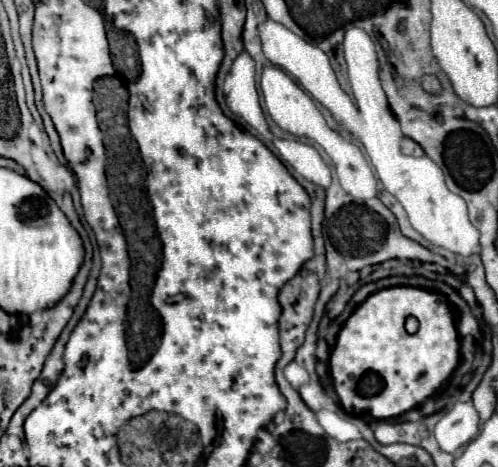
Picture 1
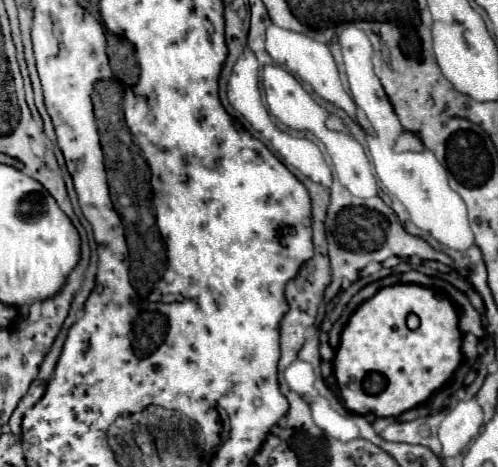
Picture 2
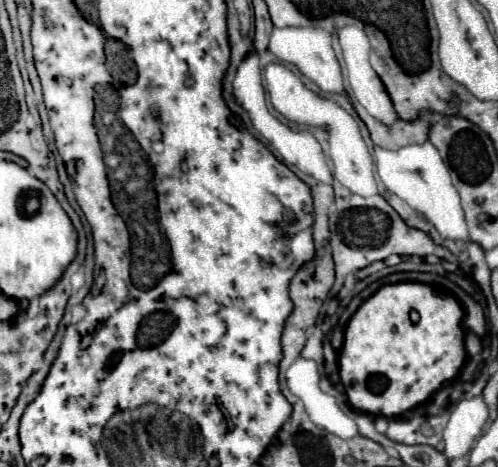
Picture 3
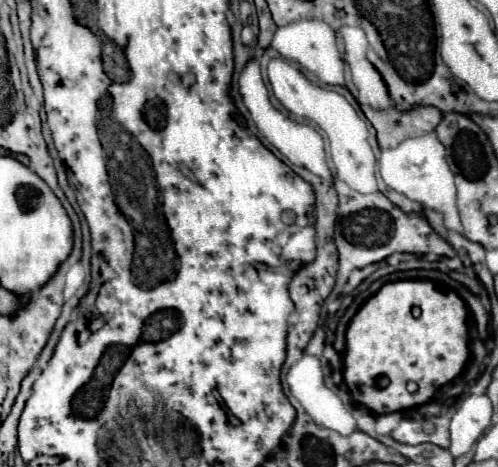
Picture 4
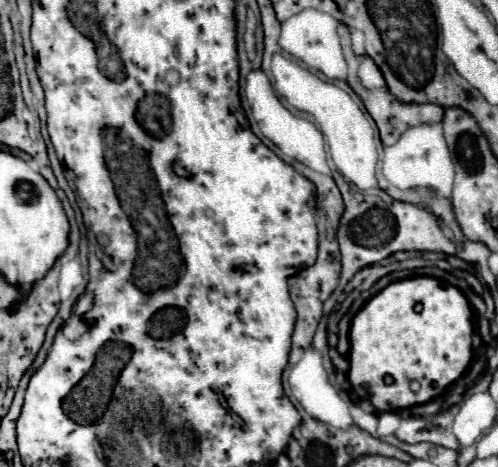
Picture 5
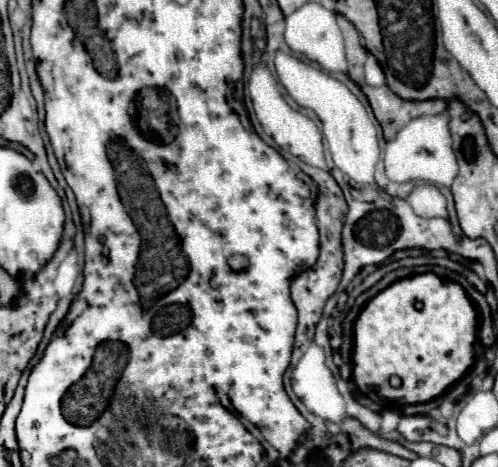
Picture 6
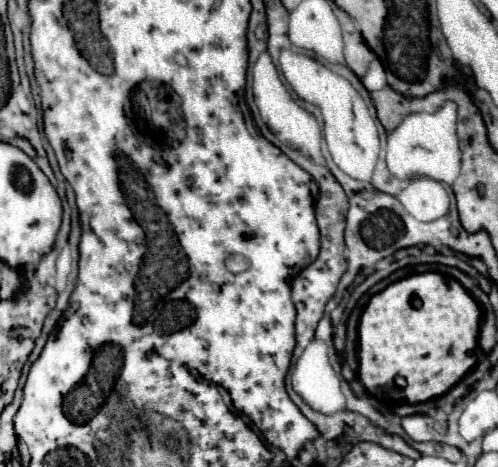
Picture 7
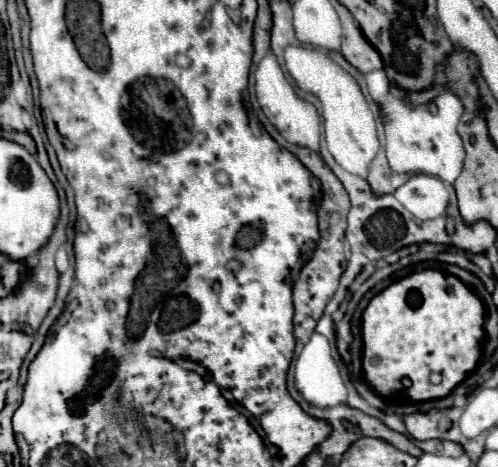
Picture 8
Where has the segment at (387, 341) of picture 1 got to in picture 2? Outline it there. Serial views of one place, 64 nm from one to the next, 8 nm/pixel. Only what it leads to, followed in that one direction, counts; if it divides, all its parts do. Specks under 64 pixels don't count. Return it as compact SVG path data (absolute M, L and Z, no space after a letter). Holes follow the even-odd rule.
M396 284L378 290L350 316L346 328L340 334L340 346L334 356L334 376L346 410L362 416L374 414L376 418L388 418L400 416L402 412L424 404L453 378L464 361L462 338L452 300L436 296L430 288L418 284ZM410 312L420 318L420 328L414 332L406 328L406 316Z

